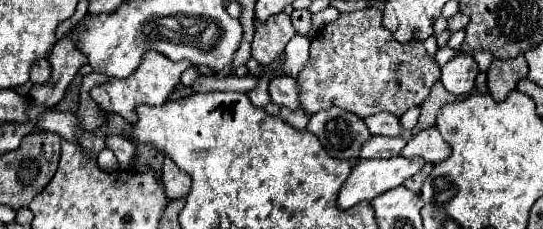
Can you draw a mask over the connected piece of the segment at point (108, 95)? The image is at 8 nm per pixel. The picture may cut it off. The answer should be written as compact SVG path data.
M148 50L146 56L142 56L138 70L134 74L130 74L130 78L110 78L106 84L94 86L94 90L90 90L90 96L104 112L114 112L114 114L124 116L128 122L134 122L136 120L134 106L164 104L168 100L168 96L174 92L174 88L180 84L180 74L188 66L190 66L188 62L172 62L164 54L158 54L156 50Z

